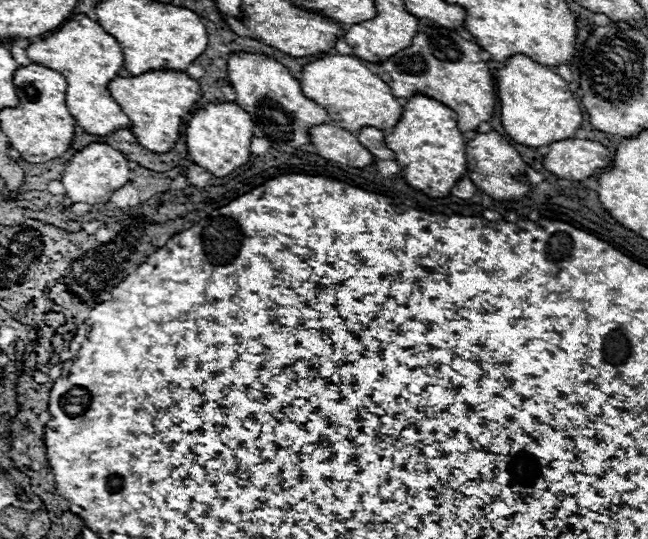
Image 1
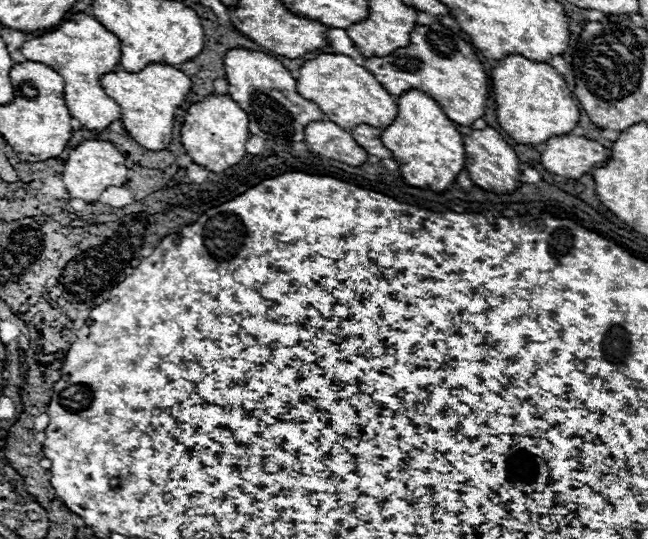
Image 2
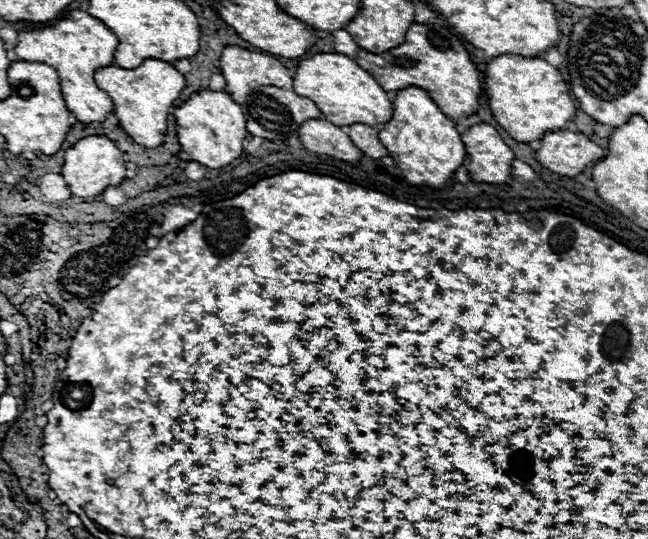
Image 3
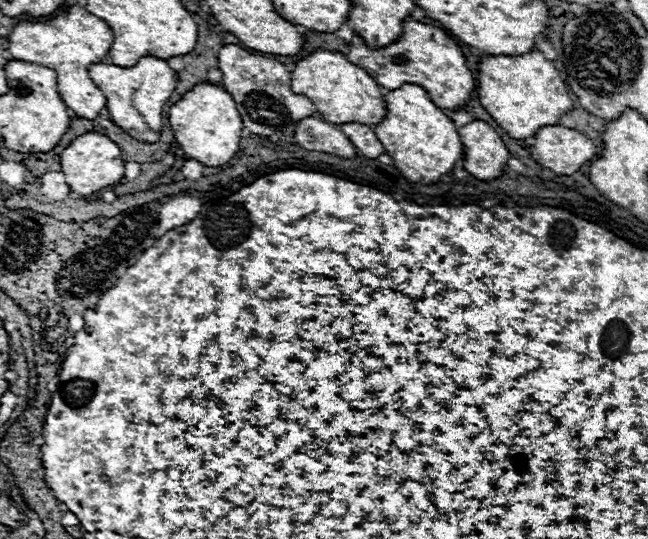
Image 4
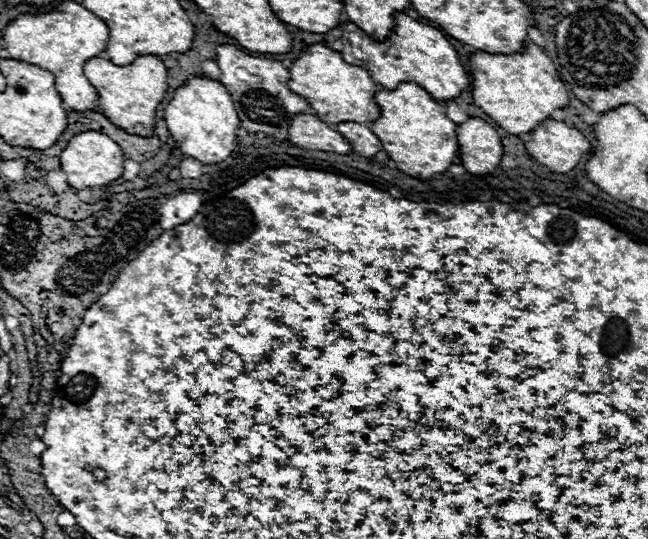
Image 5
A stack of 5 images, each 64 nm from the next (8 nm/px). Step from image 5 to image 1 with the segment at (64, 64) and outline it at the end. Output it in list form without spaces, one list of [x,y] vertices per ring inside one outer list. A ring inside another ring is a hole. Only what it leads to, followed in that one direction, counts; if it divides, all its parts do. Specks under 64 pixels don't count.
[[[76,14],[52,36],[38,40],[26,48],[26,54],[32,62],[38,62],[50,70],[66,76],[66,100],[68,110],[74,116],[76,124],[94,136],[108,136],[118,128],[132,128],[128,116],[110,96],[108,84],[124,72],[124,54],[114,36],[106,34],[102,26],[90,20],[86,14]]]

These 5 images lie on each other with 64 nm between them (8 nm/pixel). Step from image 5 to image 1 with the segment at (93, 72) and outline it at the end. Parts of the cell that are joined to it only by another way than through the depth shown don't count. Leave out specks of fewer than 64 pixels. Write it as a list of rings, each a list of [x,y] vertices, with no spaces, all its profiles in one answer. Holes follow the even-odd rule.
[[[146,72],[132,78],[116,78],[110,82],[110,94],[132,120],[132,134],[138,144],[152,152],[170,152],[180,138],[186,116],[202,98],[202,88],[184,72]]]

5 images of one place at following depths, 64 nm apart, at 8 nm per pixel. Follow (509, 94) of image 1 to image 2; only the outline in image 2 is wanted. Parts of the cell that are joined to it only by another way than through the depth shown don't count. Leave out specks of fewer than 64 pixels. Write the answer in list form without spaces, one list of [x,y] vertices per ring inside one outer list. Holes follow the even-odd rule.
[[[510,54],[498,60],[492,70],[492,92],[496,98],[496,114],[500,126],[518,144],[542,144],[552,136],[566,136],[578,126],[580,110],[564,78],[542,62]]]

